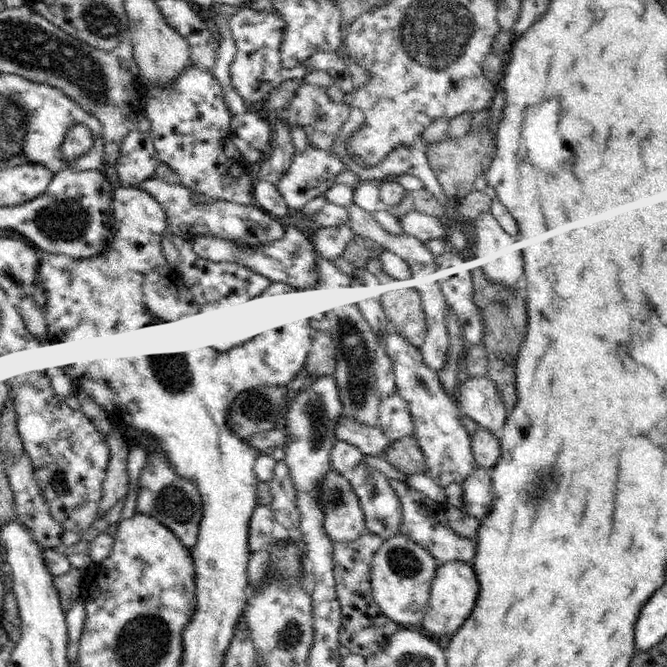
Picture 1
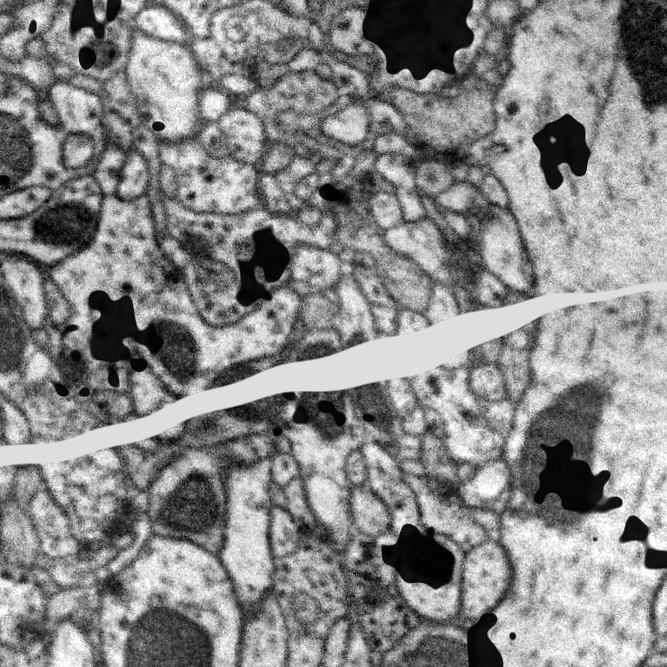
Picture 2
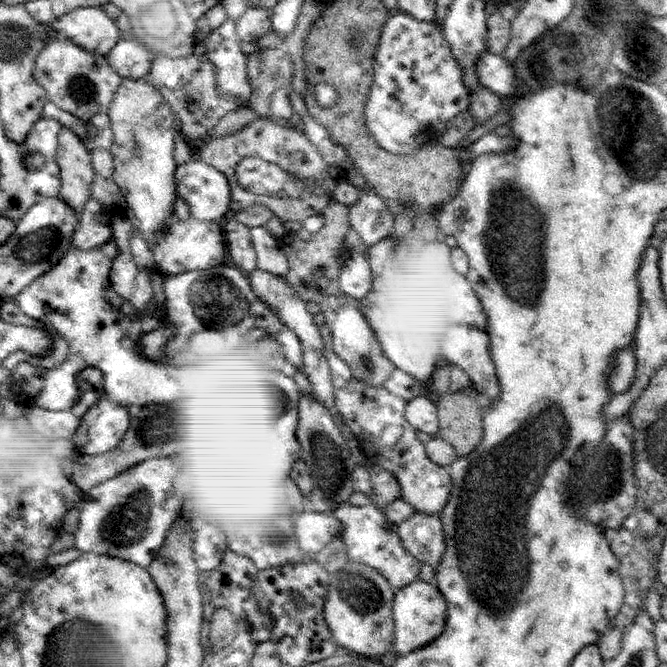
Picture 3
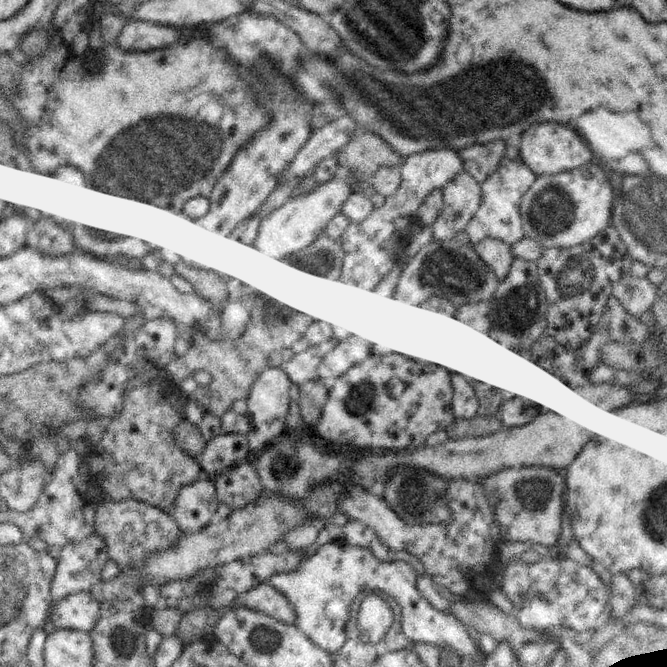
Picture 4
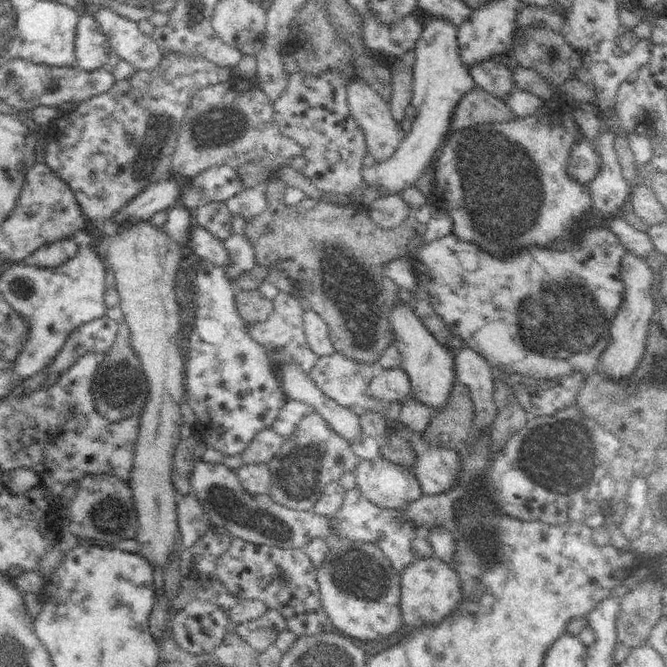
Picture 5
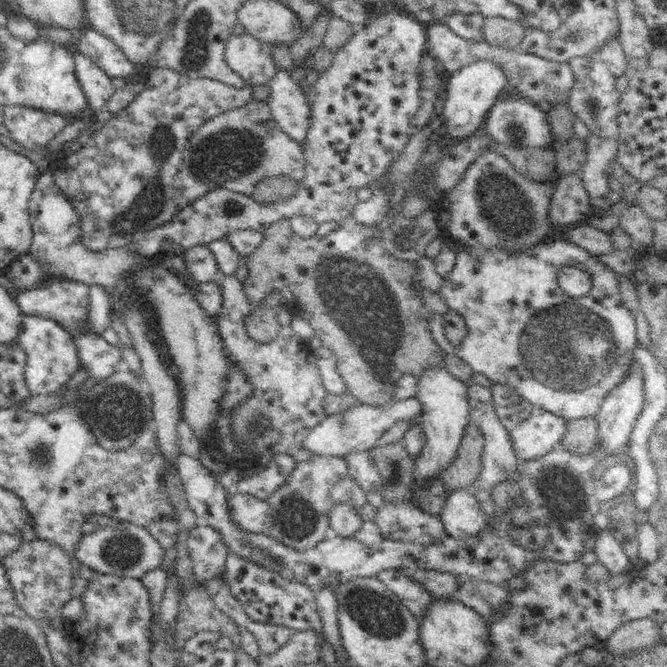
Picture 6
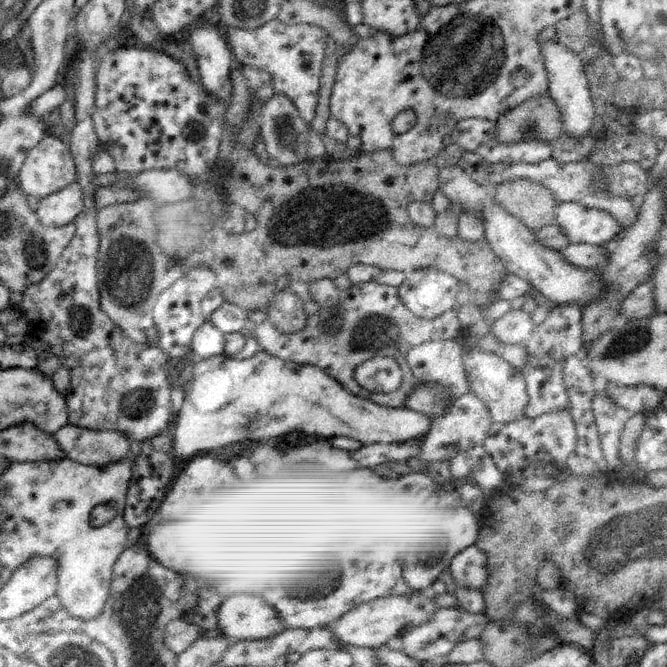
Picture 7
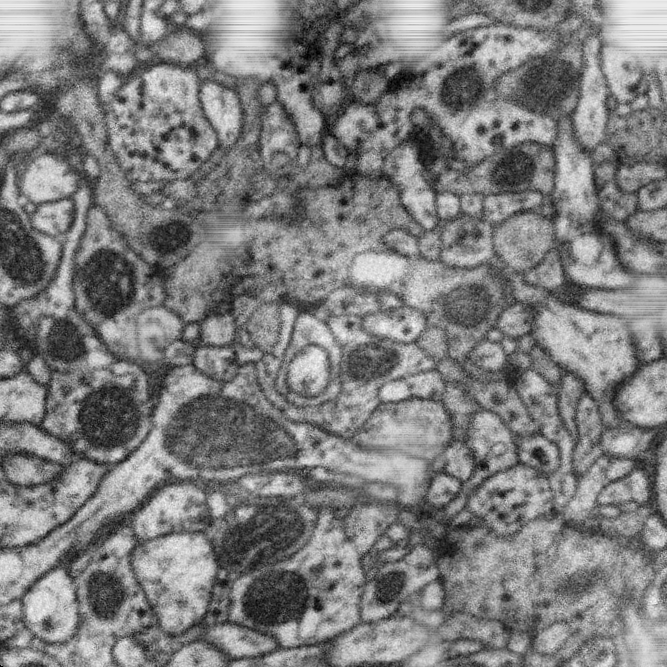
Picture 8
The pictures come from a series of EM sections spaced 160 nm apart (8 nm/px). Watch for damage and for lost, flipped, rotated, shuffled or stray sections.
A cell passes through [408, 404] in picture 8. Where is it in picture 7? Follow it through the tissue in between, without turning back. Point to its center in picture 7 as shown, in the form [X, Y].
[430, 398]

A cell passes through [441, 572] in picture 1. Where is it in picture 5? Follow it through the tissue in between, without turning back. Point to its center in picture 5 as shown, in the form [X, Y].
[431, 590]

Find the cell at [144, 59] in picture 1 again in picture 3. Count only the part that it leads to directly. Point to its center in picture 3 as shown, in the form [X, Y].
[143, 147]

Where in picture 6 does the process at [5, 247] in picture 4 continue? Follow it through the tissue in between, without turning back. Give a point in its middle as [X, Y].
[517, 122]

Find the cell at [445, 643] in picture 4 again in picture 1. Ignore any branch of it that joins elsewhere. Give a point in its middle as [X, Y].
[122, 316]

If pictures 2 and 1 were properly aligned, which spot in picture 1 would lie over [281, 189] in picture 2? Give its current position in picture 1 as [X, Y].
[285, 200]

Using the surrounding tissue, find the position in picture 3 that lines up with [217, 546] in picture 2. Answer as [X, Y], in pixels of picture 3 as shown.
[141, 558]

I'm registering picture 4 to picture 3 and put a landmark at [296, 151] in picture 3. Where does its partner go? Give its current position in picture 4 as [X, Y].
[121, 426]

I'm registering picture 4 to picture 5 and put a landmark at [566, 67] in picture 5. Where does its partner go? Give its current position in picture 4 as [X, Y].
[13, 118]

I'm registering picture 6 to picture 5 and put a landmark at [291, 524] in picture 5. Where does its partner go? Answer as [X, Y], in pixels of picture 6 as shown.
[297, 553]

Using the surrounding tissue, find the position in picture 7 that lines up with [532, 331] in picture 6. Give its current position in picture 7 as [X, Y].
[428, 85]

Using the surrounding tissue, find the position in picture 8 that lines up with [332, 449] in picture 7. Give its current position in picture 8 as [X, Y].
[302, 476]

